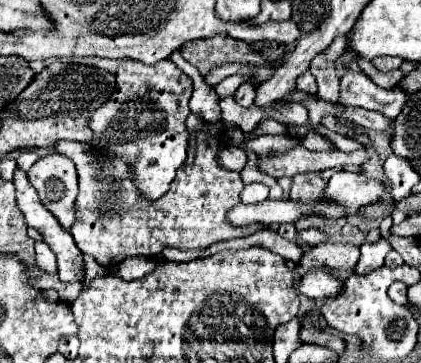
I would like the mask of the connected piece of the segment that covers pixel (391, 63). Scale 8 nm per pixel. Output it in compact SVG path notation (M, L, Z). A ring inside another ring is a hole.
M380 56L380 58L372 60L372 64L374 64L380 72L388 72L388 70L396 70L396 68L400 68L402 60L400 60L400 58L390 58L390 56Z

